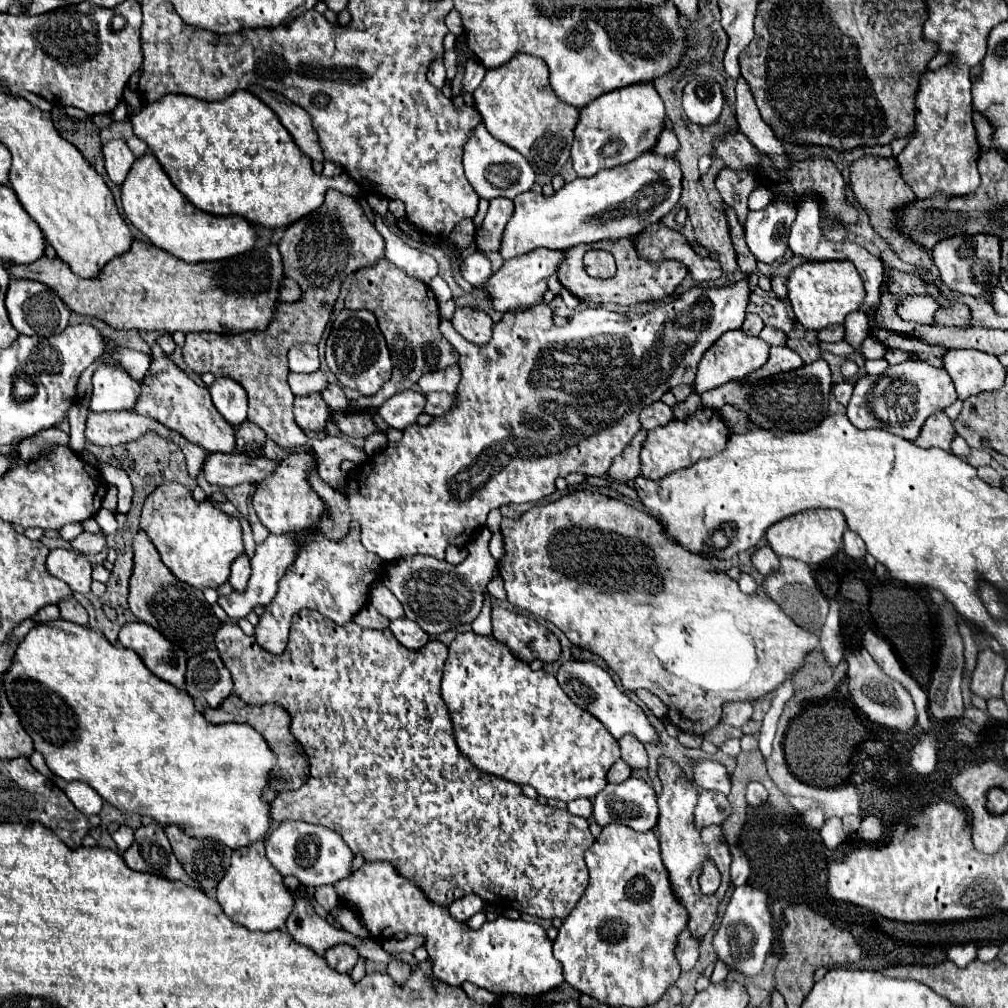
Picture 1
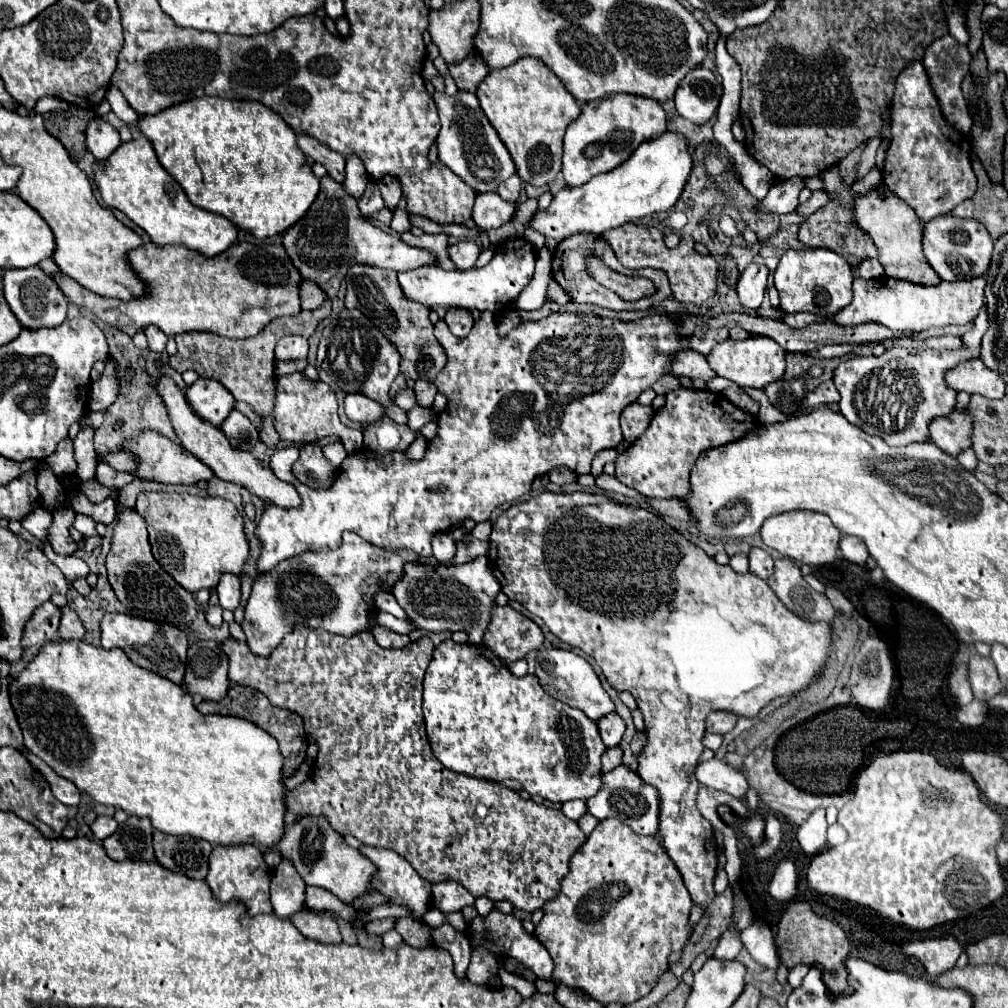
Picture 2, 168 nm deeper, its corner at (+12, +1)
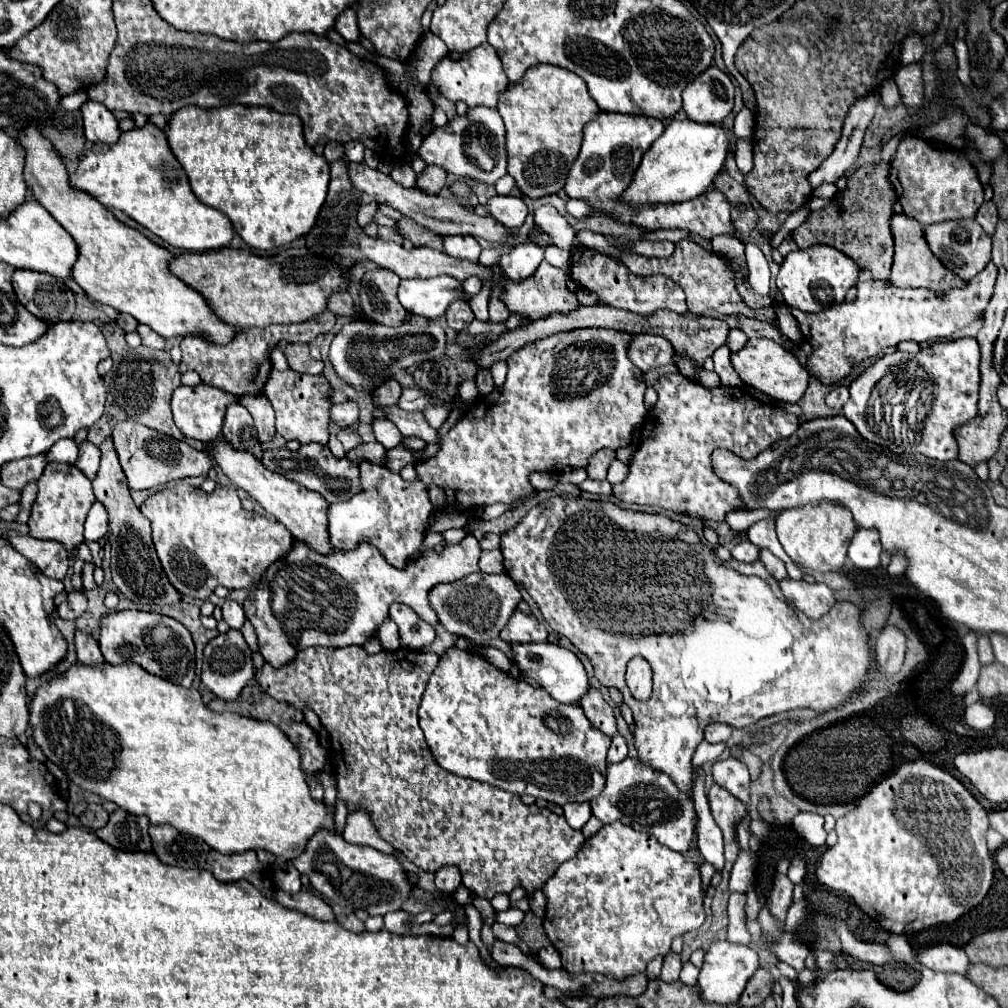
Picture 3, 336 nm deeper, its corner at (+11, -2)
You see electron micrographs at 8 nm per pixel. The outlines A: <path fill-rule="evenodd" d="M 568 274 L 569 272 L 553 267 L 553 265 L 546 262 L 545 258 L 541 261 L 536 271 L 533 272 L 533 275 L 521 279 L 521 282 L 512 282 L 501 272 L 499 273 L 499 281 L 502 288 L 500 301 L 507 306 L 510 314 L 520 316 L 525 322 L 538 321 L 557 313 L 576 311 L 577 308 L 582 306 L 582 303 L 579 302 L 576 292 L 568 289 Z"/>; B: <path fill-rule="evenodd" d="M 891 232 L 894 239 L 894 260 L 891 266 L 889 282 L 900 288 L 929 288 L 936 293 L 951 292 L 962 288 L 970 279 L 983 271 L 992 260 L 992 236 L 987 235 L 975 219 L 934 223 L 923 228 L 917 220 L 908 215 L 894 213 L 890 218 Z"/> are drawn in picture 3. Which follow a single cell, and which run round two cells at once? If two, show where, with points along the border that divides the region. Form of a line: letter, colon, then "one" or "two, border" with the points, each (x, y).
A: one
B: two, border (924, 228), (923, 236), (930, 251), (948, 269), (967, 282)

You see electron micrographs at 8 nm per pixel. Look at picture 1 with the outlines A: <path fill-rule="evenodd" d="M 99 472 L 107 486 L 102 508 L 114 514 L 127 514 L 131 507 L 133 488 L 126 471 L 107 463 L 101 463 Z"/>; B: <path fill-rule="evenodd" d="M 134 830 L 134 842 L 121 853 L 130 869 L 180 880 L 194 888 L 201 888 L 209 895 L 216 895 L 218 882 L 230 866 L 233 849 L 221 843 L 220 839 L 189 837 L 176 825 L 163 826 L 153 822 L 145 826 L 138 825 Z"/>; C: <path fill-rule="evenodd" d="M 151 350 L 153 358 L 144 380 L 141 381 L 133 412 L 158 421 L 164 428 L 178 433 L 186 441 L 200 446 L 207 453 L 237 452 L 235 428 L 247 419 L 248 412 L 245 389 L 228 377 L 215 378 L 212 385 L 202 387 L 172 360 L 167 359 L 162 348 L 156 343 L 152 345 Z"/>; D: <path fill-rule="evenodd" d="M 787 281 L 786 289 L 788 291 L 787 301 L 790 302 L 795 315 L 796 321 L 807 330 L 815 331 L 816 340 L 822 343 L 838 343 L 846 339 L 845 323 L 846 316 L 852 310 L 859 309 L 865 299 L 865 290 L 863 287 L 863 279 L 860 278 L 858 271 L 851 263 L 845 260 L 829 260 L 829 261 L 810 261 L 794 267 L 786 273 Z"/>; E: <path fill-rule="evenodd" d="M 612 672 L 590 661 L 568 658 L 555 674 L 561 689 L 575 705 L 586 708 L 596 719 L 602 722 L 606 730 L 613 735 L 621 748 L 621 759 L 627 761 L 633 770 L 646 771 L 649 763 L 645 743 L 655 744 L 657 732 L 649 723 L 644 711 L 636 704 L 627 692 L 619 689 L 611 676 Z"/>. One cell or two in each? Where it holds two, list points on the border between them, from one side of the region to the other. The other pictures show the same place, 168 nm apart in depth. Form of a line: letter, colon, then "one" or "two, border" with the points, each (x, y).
A: two, border (106, 484), (112, 483), (116, 487), (116, 513)
B: two, border (165, 826), (165, 835), (173, 855), (181, 864), (184, 872), (199, 887)
C: two, border (207, 387), (215, 408), (226, 421), (235, 427)
D: two, border (842, 324), (830, 324), (815, 331)
E: two, border (617, 739), (626, 733), (630, 733), (643, 744)

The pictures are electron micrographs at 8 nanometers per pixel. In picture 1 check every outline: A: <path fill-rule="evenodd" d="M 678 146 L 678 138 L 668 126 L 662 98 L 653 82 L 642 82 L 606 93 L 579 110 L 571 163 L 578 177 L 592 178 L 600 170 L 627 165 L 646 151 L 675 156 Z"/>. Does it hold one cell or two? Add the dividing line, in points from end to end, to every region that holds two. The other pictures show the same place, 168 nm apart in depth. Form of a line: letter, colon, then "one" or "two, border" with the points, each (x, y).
A: two, border (667, 124), (659, 133), (654, 146), (650, 149)

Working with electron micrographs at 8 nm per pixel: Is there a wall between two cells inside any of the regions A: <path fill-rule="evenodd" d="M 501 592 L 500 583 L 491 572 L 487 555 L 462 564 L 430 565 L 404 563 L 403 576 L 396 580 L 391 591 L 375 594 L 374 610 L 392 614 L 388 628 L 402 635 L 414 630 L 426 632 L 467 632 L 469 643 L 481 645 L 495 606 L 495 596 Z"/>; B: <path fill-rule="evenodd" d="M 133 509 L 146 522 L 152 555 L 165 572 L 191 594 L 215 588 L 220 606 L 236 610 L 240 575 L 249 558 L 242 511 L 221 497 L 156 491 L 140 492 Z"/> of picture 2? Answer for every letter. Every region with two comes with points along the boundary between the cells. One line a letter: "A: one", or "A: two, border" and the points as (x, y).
A: two, border (391, 591), (405, 614), (404, 618), (392, 616)
B: two, border (239, 575), (227, 571), (217, 581), (215, 587)

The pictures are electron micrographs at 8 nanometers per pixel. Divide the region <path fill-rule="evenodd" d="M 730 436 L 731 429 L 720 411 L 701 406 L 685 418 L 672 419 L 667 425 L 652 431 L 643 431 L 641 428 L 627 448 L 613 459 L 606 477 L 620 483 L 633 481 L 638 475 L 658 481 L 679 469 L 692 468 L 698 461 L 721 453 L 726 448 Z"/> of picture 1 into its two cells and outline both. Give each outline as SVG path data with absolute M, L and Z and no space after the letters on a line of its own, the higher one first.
M701 406L685 418L675 418L667 425L648 431L640 450L641 476L658 481L679 469L692 468L698 461L707 459L726 448L731 429L720 411Z
M642 428L628 443L627 448L613 459L607 471L607 478L613 482L628 483L641 475L640 450L647 431Z

